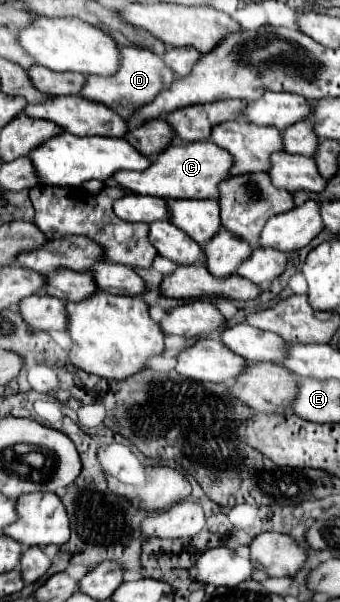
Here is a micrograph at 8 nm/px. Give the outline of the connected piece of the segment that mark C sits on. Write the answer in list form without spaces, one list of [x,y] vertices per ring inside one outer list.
[[[210,139],[182,143],[182,145],[168,145],[144,171],[116,171],[114,181],[132,193],[140,195],[154,195],[162,199],[214,199],[218,197],[216,189],[222,179],[228,177],[232,167],[232,155],[220,149]]]

